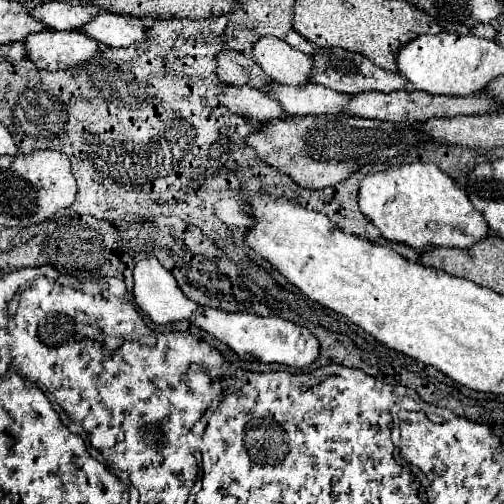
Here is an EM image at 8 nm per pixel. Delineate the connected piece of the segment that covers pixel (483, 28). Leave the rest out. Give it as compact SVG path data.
M476 24L476 26L472 28L472 34L474 34L474 36L478 36L478 38L494 40L494 38L496 38L496 34L498 34L498 30L496 30L492 24Z

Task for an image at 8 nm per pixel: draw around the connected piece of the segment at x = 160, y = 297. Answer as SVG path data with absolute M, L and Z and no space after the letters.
M146 258L134 268L134 302L154 324L174 324L176 312L192 310L174 276L156 258Z

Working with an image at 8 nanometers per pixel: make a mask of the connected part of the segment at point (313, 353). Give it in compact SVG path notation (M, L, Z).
M206 308L204 316L198 316L198 326L202 326L202 330L212 334L228 348L232 348L234 354L240 356L240 360L258 360L264 364L276 362L292 368L304 368L316 360L320 350L320 344L310 330L278 316L262 318L256 314L240 314L240 312L232 314L218 308Z

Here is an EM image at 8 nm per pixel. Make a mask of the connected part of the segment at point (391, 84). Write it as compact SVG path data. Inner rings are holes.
M320 48L320 52L314 56L314 82L334 88L338 92L346 94L360 94L360 92L394 92L404 90L408 86L408 80L400 74L386 72L380 66L374 66L368 58L362 54L354 54L340 48Z

